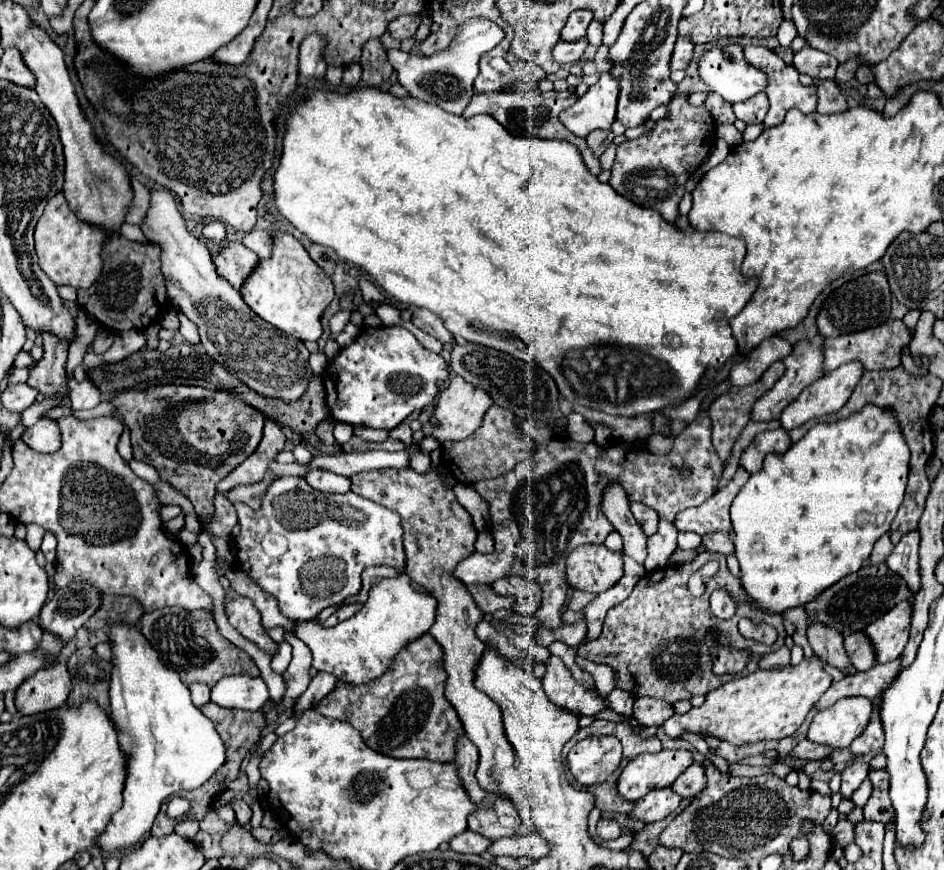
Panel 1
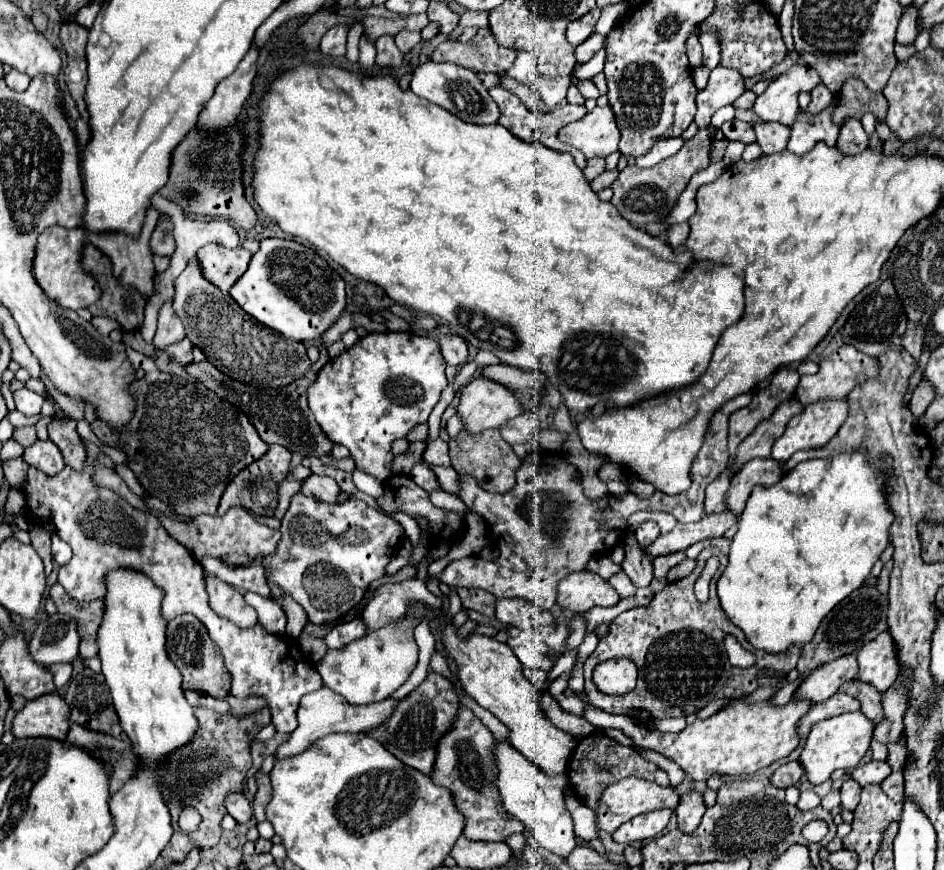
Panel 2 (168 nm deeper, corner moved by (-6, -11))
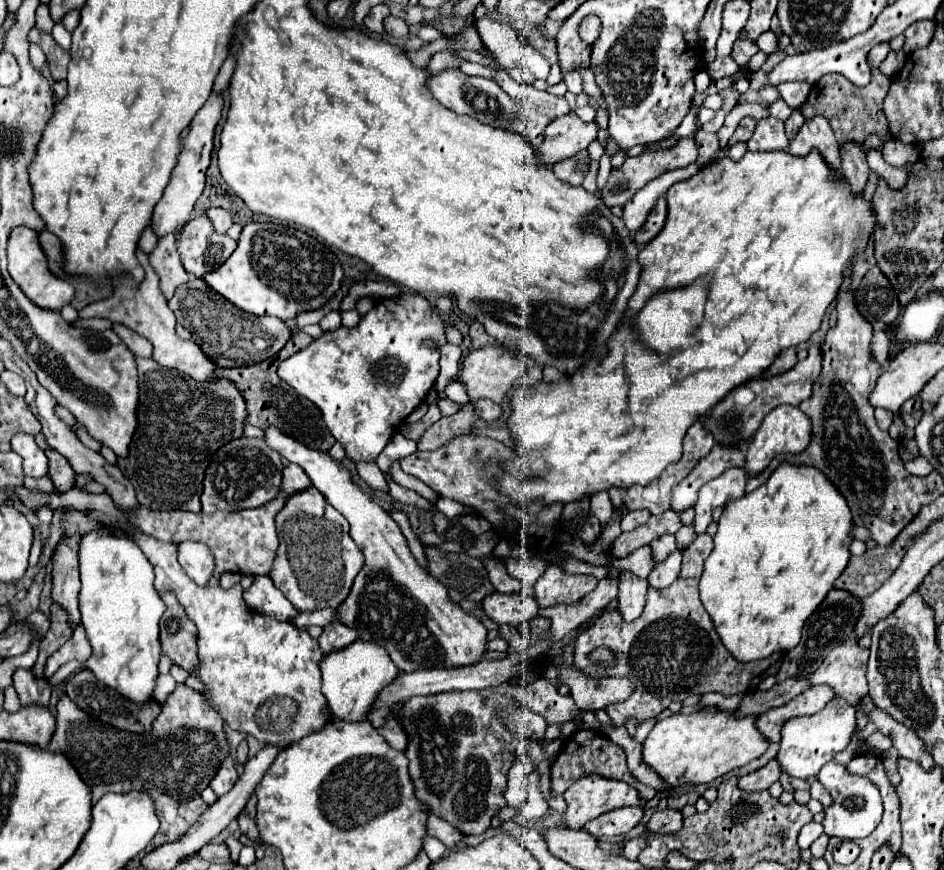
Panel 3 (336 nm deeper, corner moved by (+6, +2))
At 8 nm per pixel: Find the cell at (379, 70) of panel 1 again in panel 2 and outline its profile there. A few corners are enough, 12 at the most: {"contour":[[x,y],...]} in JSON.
{"contour":[[381,36],[377,42],[377,64],[399,66],[401,50],[393,36]]}

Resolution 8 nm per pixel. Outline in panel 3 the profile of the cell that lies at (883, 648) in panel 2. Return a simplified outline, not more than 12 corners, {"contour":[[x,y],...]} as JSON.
{"contour":[[849,639],[827,655],[811,683],[827,683],[857,707],[869,691],[869,649]]}

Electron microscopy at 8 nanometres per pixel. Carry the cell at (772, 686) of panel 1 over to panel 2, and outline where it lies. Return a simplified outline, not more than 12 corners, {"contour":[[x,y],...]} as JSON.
{"contour":[[733,702],[679,734],[649,732],[595,706],[691,780],[753,774],[799,746],[811,704]]}

